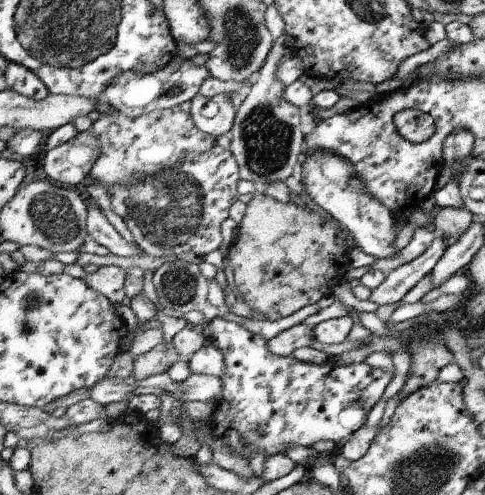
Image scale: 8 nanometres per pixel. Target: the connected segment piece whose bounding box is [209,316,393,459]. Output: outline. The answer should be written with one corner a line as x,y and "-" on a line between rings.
214,316
209,320
213,338
211,341
221,351
225,365
223,376
220,378
219,402
215,404
210,418
211,436
246,459
250,458
249,453
253,449
250,446
263,448
264,456
270,457
277,453
282,454
283,444
302,447
310,447
317,441
341,444
363,426
367,413
380,399
393,376
391,371
384,371
362,362
338,366
330,361
314,365
301,362
293,355
276,357
266,349
264,339
249,333
237,323

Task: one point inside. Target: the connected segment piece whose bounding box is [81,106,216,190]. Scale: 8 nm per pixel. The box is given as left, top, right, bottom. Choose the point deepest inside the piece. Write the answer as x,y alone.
130,148

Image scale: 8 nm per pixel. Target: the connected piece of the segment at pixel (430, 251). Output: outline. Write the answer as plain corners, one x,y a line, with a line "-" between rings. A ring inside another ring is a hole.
435,234
427,248
417,258
384,275
381,284
376,285
367,300
379,306
401,300
423,276
432,272
432,268
446,248
444,238

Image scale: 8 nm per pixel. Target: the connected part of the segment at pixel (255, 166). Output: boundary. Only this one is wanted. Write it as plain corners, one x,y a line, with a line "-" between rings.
283,33
276,40
273,40
272,47
264,58
264,63
258,70
256,82
246,90
243,102
236,108
231,128
228,130
230,141
229,152
233,155
238,166
238,175
241,179
251,181
257,187
273,181
284,181
293,172
293,166
299,162
298,156
303,150
304,134
299,128
299,109
286,100
283,100
282,92
285,88
275,77
276,64
283,54
292,50
293,40

